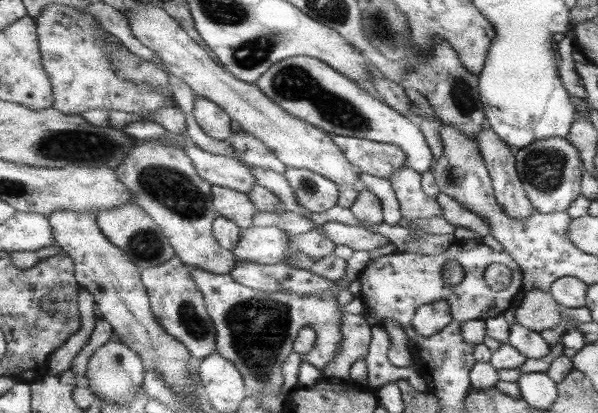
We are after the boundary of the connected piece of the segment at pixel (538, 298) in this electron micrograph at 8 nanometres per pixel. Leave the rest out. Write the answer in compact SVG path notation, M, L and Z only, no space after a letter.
M525 291L514 309L515 323L537 334L544 329L553 329L560 320L557 305L549 291Z

